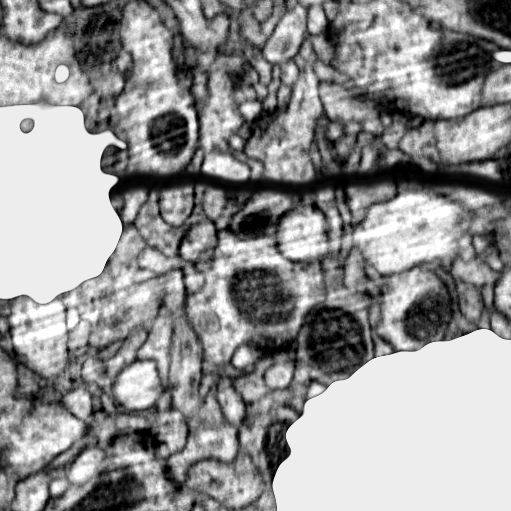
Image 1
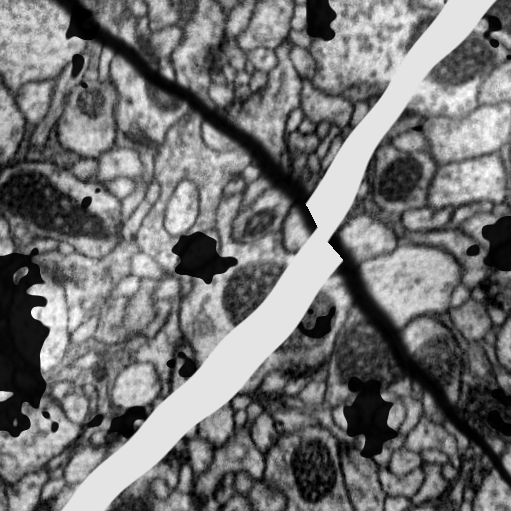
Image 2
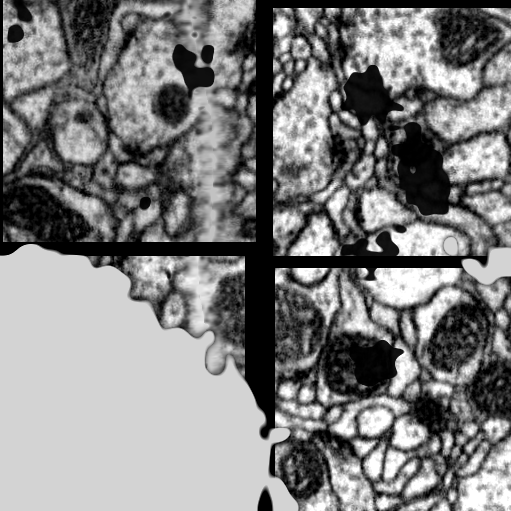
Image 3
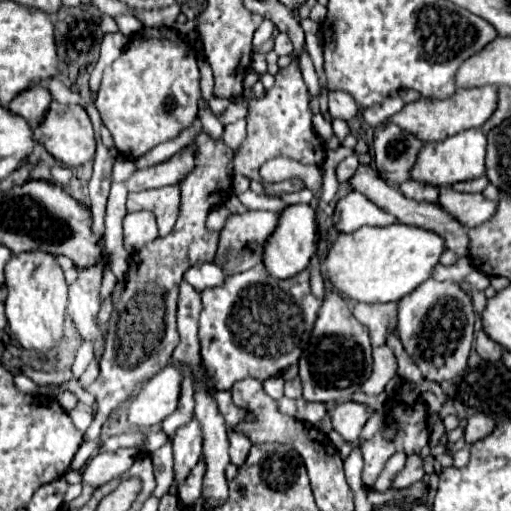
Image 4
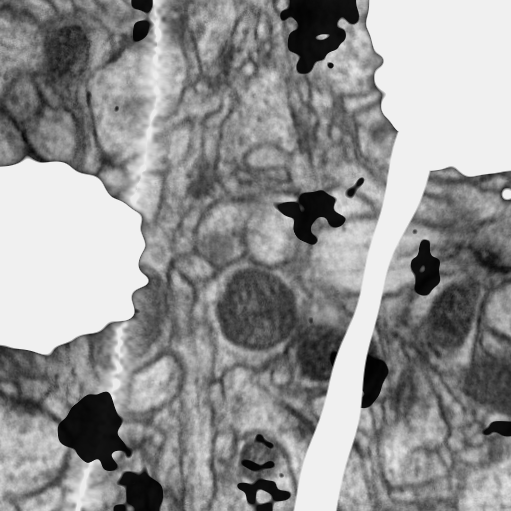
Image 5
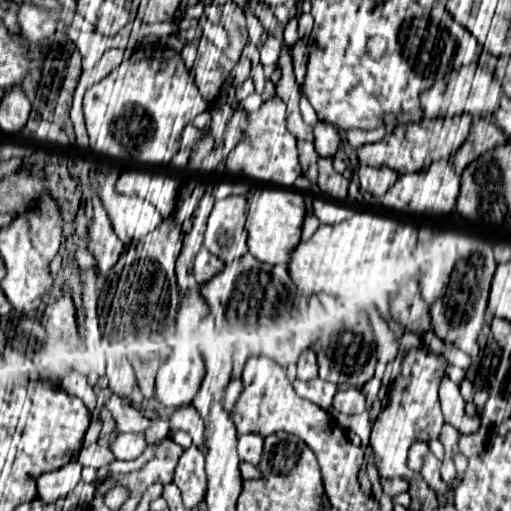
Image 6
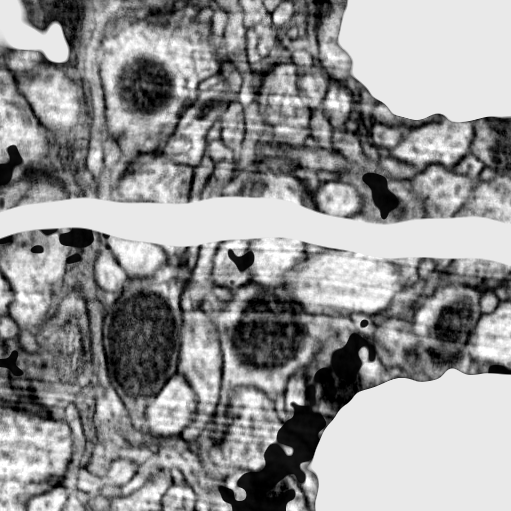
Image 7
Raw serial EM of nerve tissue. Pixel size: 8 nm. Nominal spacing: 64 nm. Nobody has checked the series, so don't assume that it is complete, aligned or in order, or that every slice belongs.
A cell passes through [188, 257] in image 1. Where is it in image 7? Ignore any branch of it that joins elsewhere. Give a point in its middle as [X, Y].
[216, 300]

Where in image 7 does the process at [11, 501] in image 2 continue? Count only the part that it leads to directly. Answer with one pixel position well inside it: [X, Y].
[50, 504]

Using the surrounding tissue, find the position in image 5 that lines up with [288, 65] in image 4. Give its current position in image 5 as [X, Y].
[268, 53]

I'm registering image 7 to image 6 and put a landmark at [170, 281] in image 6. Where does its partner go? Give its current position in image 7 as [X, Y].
[175, 313]

